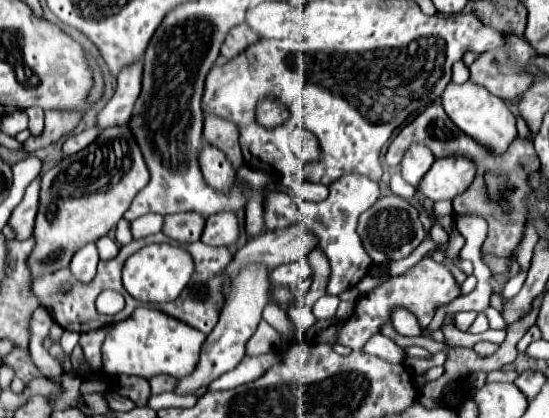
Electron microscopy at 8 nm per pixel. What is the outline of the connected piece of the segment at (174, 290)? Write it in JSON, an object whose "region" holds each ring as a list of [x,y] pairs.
{"region":[[[147,245],[133,253],[123,267],[123,285],[139,301],[145,303],[165,303],[179,297],[193,273],[193,261],[189,253],[171,245]]]}

